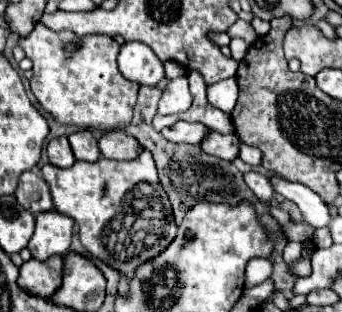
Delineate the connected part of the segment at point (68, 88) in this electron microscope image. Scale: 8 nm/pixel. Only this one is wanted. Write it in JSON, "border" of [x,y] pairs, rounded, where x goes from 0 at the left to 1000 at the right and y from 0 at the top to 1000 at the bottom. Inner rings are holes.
{"border":[[[105,77],[99,96],[76,115],[58,122],[58,147],[70,154],[76,179],[94,192],[94,256],[88,256],[88,288],[105,308],[111,333],[175,397],[187,404],[228,404],[228,410],[257,410],[257,417],[287,417],[287,423],[316,423],[316,417],[357,417],[380,397],[386,385],[386,353],[398,333],[404,308],[404,269],[368,256],[339,205],[339,179],[351,167],[351,147],[310,109],[251,109],[228,122],[205,96],[175,96],[175,103],[146,103],[123,77]],[[199,135],[234,135],[228,167],[211,186],[193,186],[187,147]]]}

